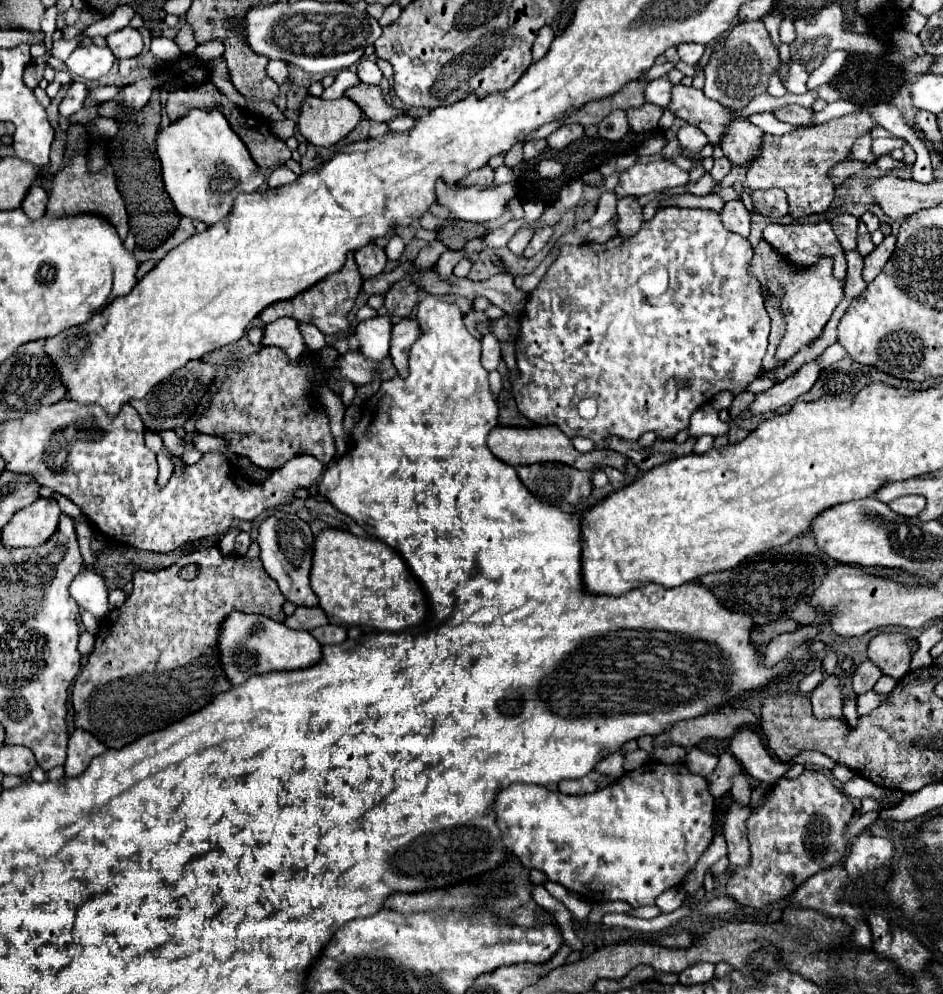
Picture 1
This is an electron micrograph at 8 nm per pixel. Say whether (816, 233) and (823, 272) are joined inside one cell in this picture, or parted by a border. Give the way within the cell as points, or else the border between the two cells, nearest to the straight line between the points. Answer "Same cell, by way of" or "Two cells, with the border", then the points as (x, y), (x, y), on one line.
Two cells, with the border (763, 239), (797, 270), (810, 268), (821, 258), (831, 257), (833, 259), (833, 276), (843, 282)

